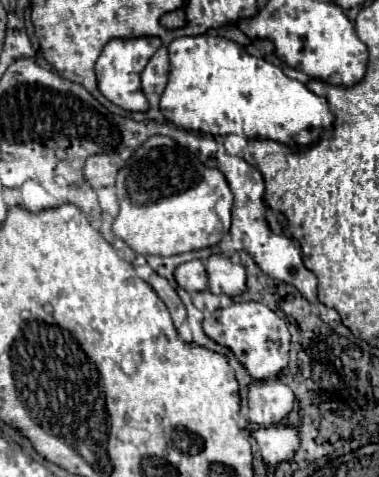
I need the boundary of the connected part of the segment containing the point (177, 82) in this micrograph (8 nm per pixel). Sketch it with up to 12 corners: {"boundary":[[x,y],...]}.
{"boundary":[[222,36],[170,46],[164,118],[314,144],[328,102]]}

